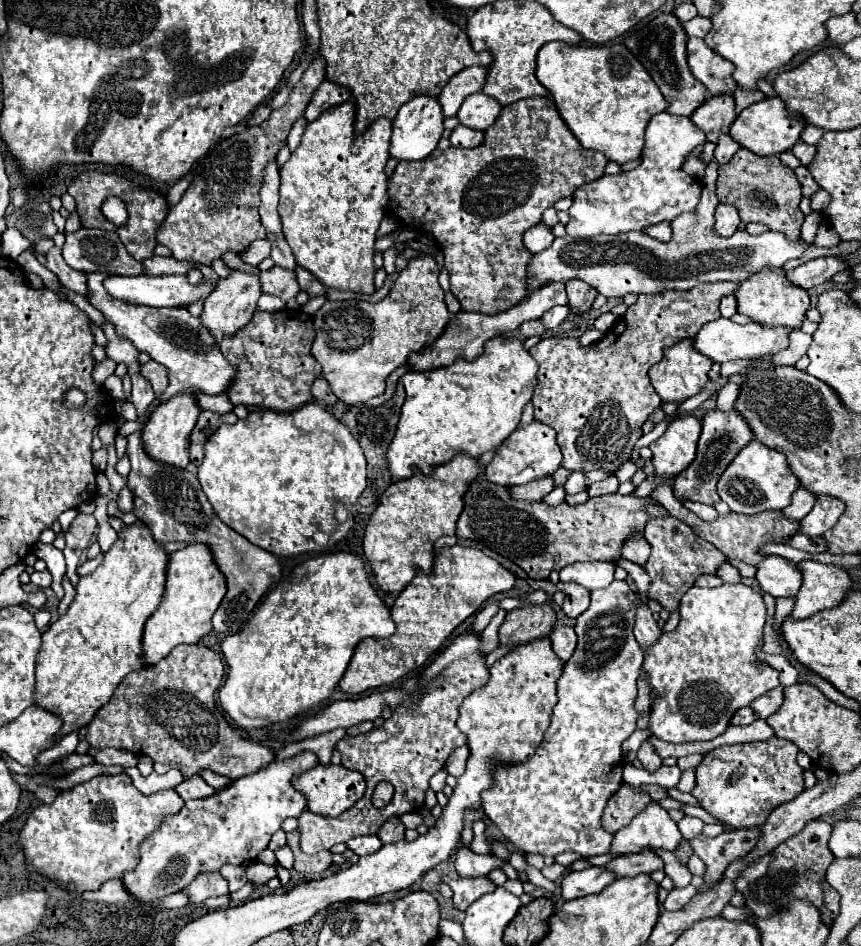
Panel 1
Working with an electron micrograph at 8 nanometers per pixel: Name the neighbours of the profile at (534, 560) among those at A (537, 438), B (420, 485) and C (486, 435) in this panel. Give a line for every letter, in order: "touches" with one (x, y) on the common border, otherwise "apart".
A: touches (493, 482)
B: touches (463, 502)
C: apart

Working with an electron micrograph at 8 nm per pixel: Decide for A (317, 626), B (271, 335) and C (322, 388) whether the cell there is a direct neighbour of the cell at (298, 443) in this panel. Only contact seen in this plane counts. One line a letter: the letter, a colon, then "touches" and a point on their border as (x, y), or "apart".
A: touches (325, 551)
B: touches (285, 411)
C: touches (320, 403)

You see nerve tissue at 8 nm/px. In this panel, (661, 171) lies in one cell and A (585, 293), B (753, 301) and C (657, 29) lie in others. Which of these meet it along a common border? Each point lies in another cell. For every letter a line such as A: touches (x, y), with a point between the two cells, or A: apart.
A: apart
B: apart
C: touches (677, 114)

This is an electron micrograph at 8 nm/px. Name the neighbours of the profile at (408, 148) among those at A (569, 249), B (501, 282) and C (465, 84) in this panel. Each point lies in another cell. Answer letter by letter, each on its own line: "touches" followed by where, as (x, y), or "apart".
A: apart
B: touches (417, 160)
C: touches (440, 107)

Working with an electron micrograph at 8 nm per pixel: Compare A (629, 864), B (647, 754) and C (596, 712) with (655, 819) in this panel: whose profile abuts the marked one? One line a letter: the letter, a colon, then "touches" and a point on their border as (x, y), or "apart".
A: touches (633, 852)
B: apart
C: touches (611, 842)

